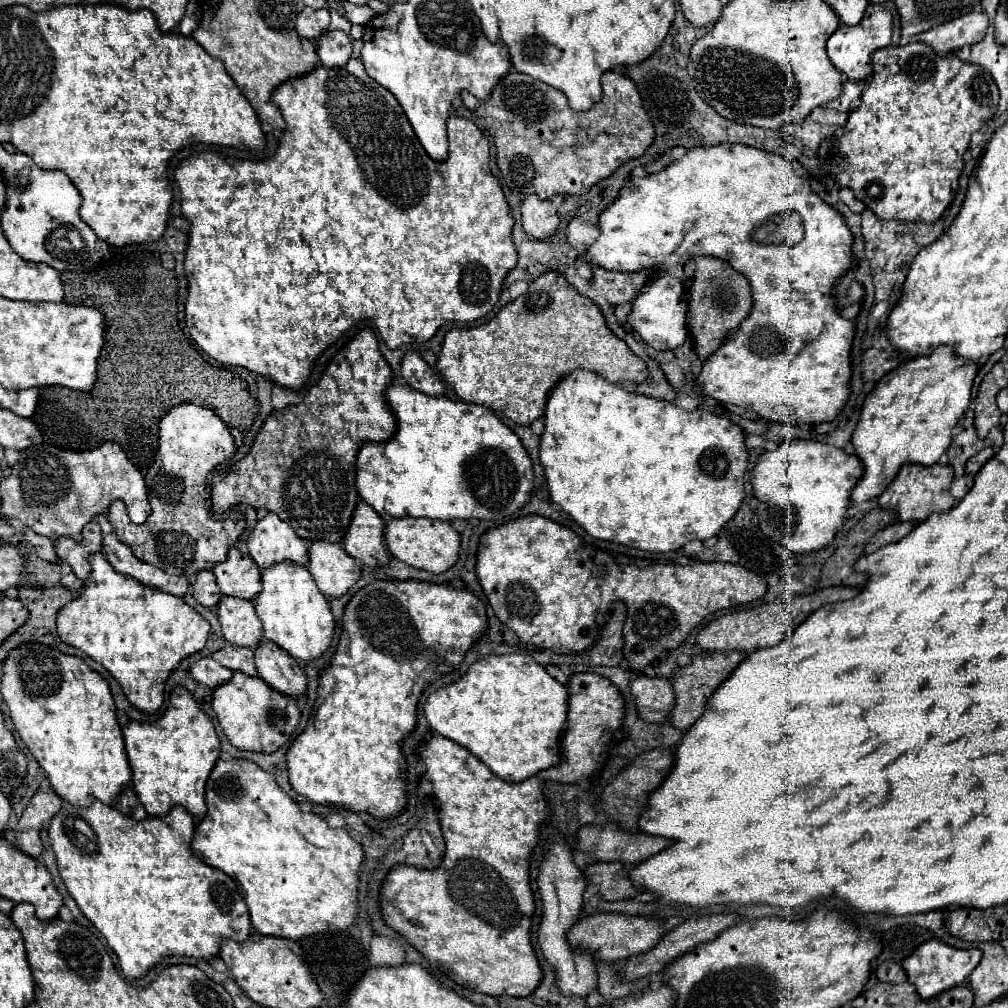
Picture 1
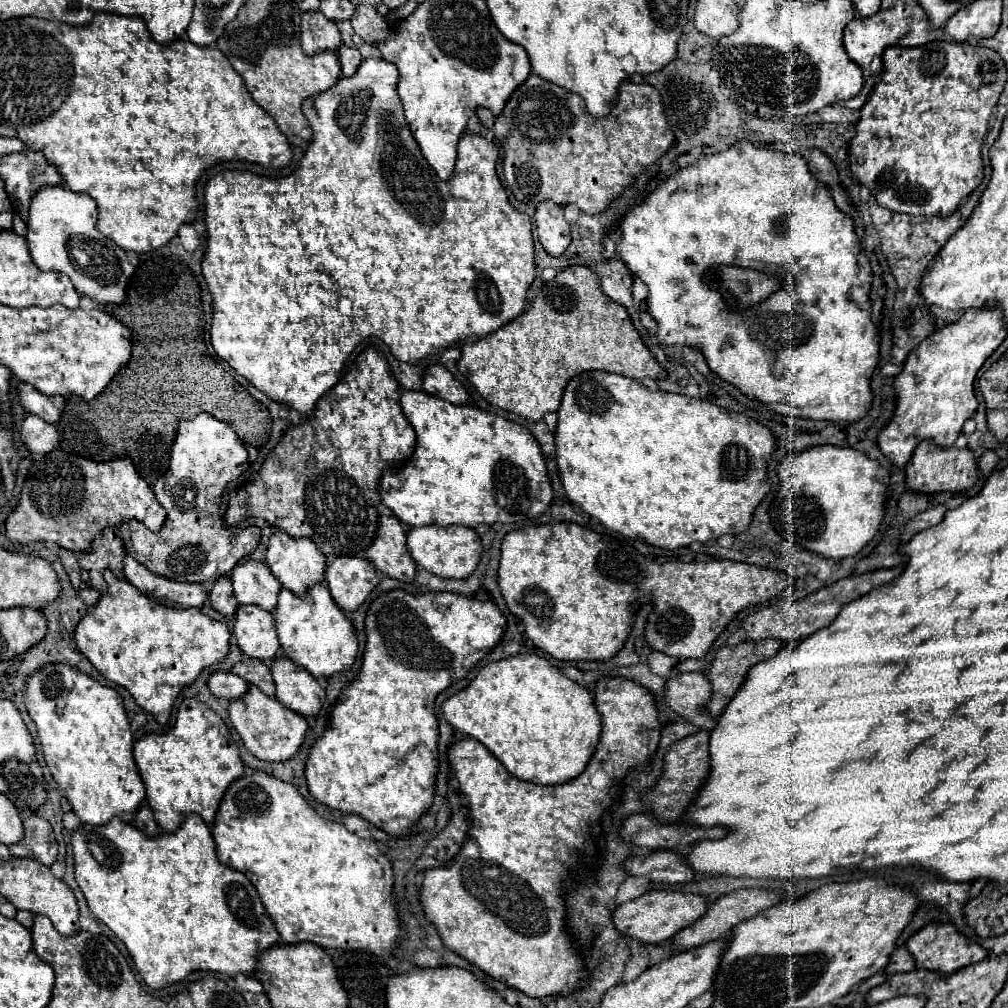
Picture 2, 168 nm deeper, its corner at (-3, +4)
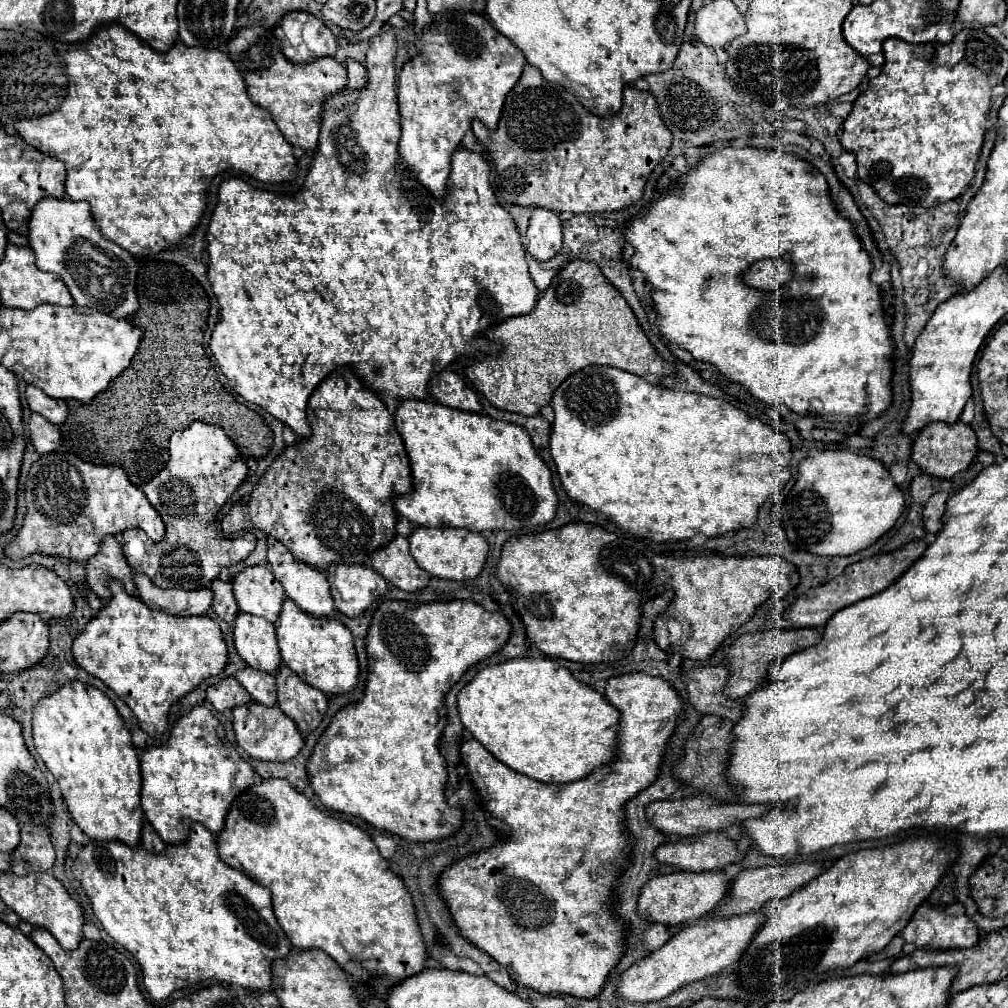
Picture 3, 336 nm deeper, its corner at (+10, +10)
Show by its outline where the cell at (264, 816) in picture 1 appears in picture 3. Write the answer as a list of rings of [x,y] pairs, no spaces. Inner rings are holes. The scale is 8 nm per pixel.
[[[271,779],[245,789],[233,803],[225,829],[217,835],[221,859],[273,893],[279,925],[295,949],[321,949],[333,957],[357,983],[371,983],[387,1001],[389,989],[425,969],[429,951],[419,931],[415,903],[403,879],[381,857],[373,839],[349,821],[319,811],[313,801],[297,793],[285,779]]]

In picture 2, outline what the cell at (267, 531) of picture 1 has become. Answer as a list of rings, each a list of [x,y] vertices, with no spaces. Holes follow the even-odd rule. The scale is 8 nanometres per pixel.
[[[274,529],[274,533],[268,539],[268,549],[266,549],[266,565],[274,573],[274,577],[282,583],[282,587],[294,591],[296,595],[304,595],[308,591],[310,583],[322,581],[324,567],[326,567],[326,557],[318,547],[314,547],[312,539],[294,539],[286,535],[286,531]]]

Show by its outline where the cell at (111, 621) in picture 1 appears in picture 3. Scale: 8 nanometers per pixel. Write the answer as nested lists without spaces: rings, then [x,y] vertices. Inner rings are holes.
[[[115,579],[109,581],[109,589],[113,597],[73,641],[73,657],[79,667],[101,679],[129,705],[145,733],[159,737],[169,725],[171,705],[225,669],[229,661],[225,639],[219,625],[207,615],[173,617],[153,611],[127,595],[123,583]]]

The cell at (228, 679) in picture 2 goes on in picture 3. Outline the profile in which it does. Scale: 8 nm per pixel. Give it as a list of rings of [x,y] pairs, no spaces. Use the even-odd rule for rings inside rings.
[[[227,677],[223,679],[221,683],[217,685],[211,685],[207,689],[207,699],[211,701],[211,705],[217,709],[217,711],[227,711],[227,709],[233,709],[233,707],[239,707],[239,705],[247,705],[247,703],[253,703],[251,695],[233,679],[233,677]]]

